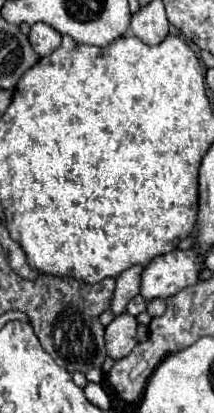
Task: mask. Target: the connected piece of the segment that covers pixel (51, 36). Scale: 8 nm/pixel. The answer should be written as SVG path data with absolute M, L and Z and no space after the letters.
M37 22L31 26L31 32L29 32L29 42L31 46L35 48L35 52L39 56L49 56L53 50L59 48L61 44L61 34L51 28L49 24L43 24L43 22Z

